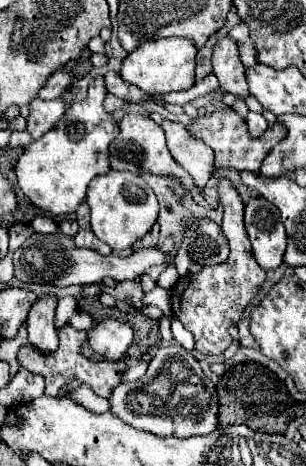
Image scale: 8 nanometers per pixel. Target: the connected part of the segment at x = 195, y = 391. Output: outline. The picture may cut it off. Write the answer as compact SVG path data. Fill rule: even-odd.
M182 345L160 347L142 379L118 385L108 397L110 411L124 423L158 437L208 435L216 429L218 395L200 363Z

